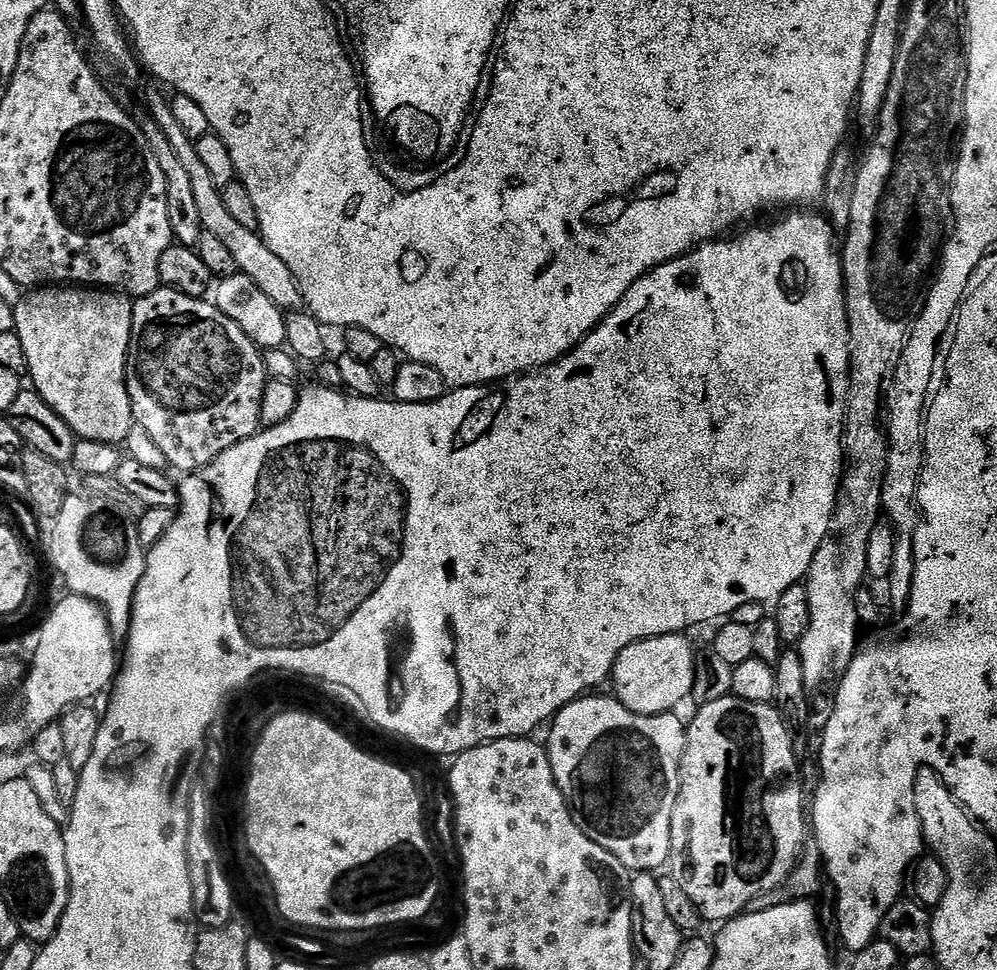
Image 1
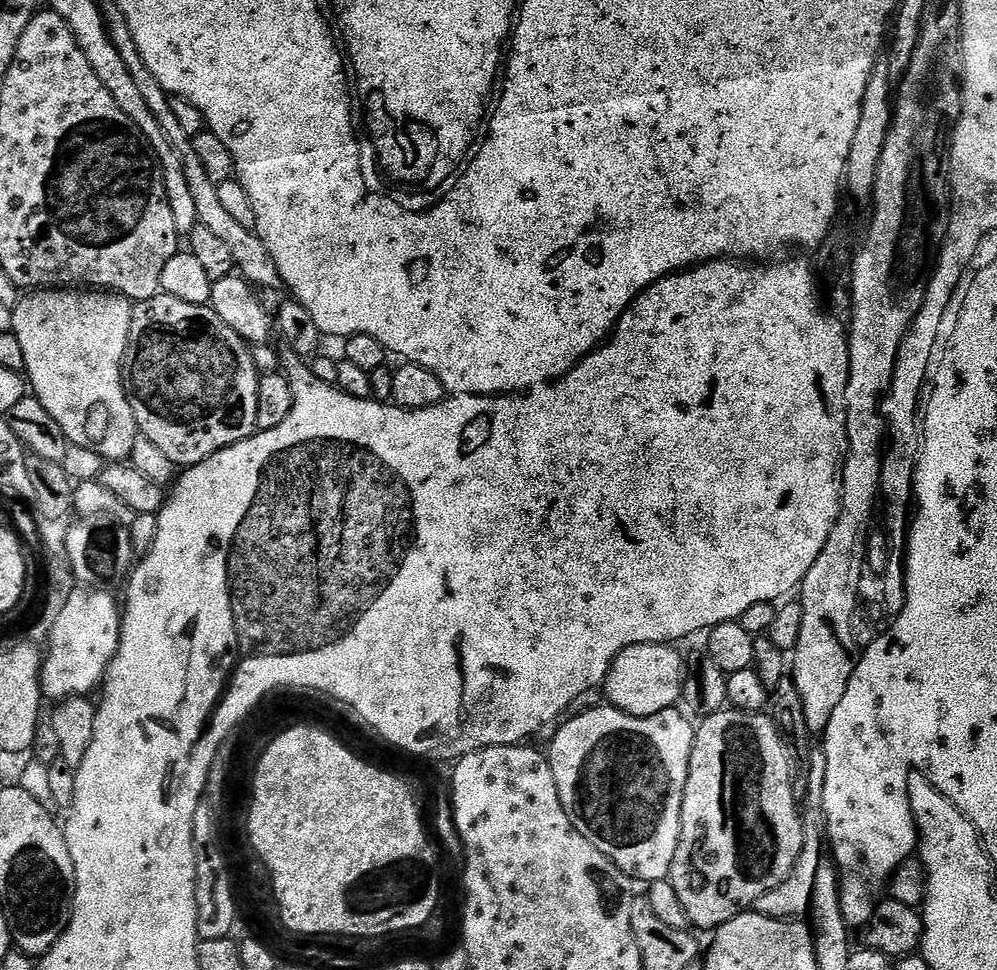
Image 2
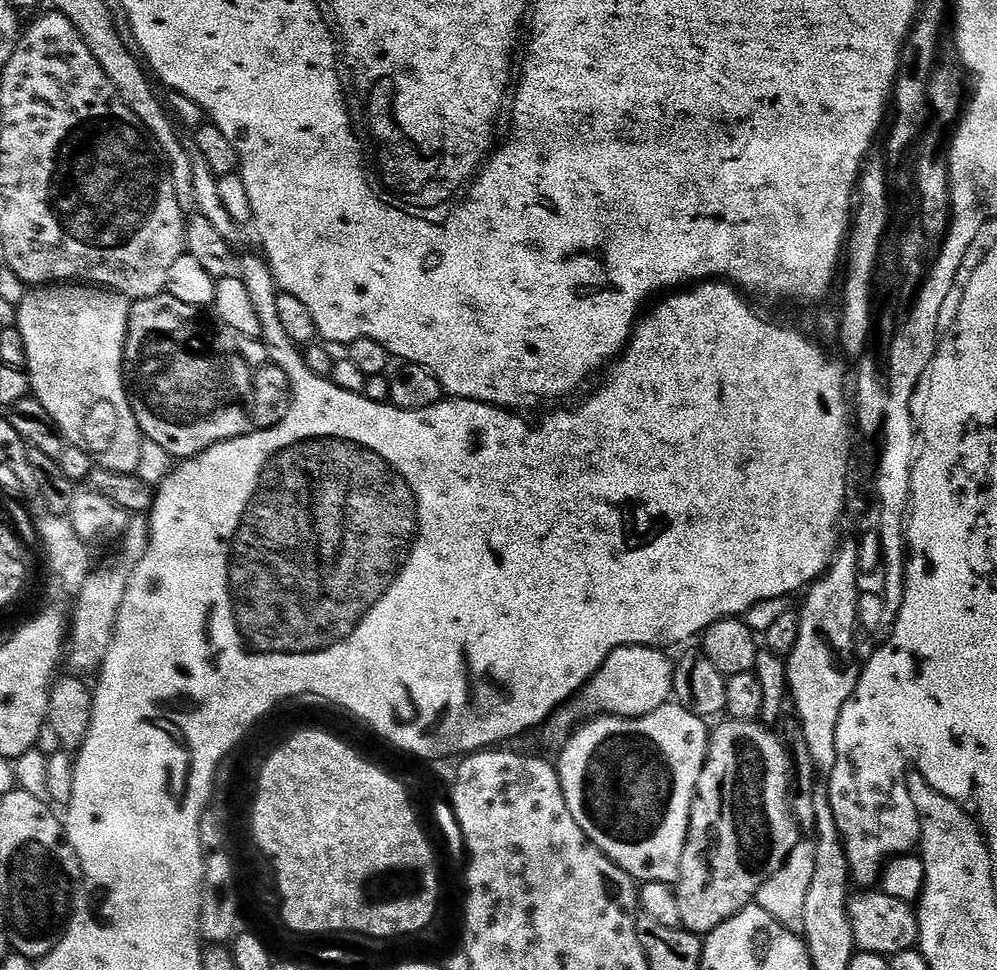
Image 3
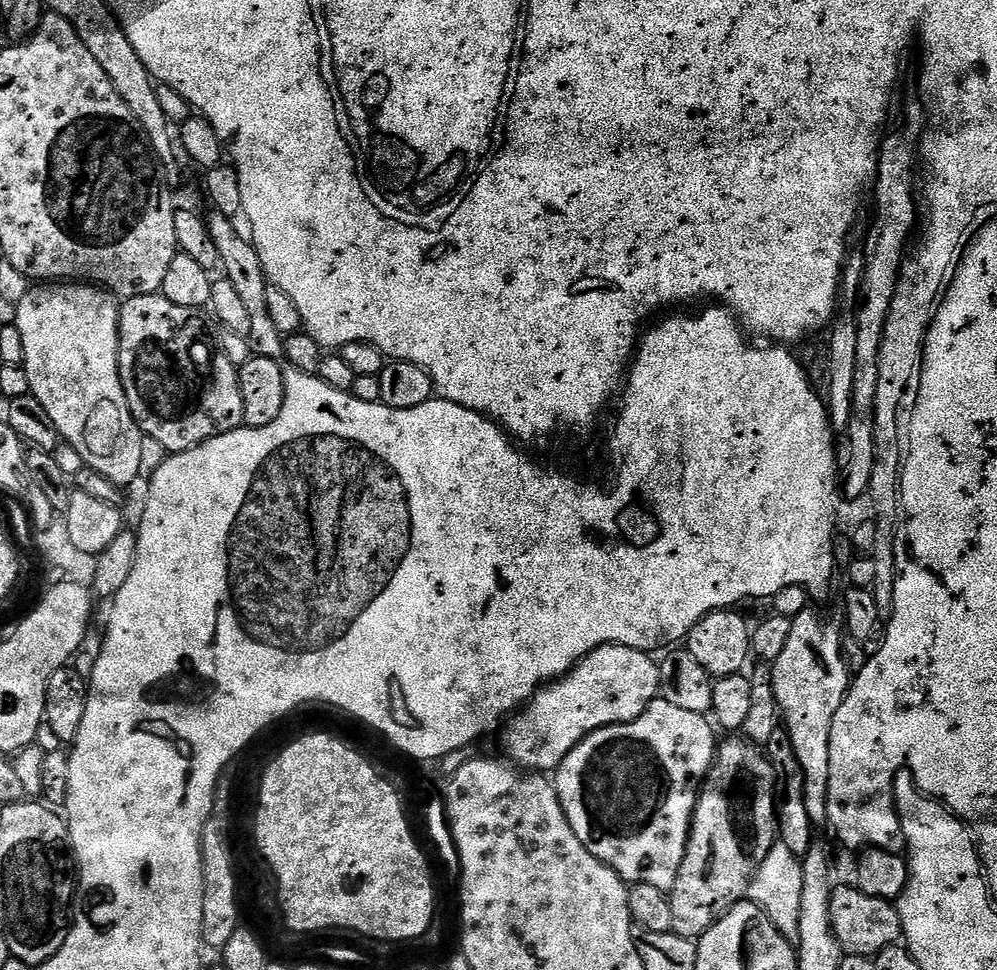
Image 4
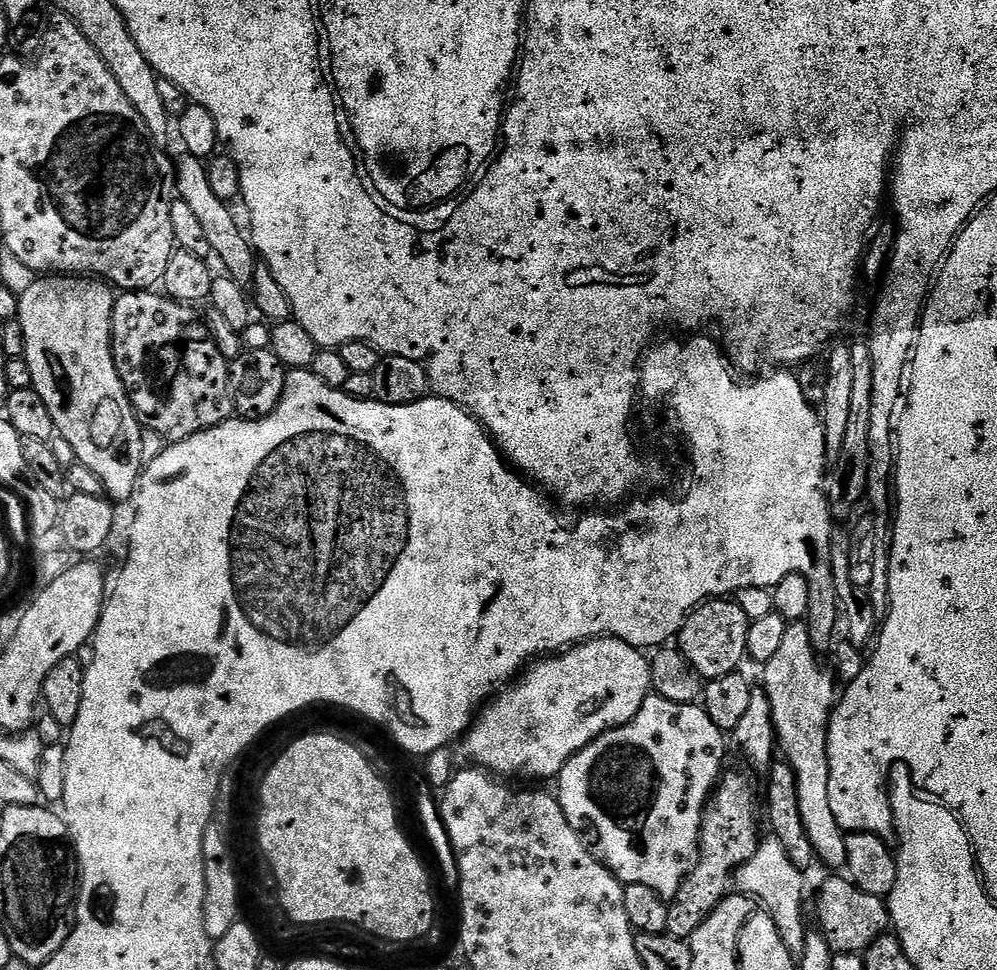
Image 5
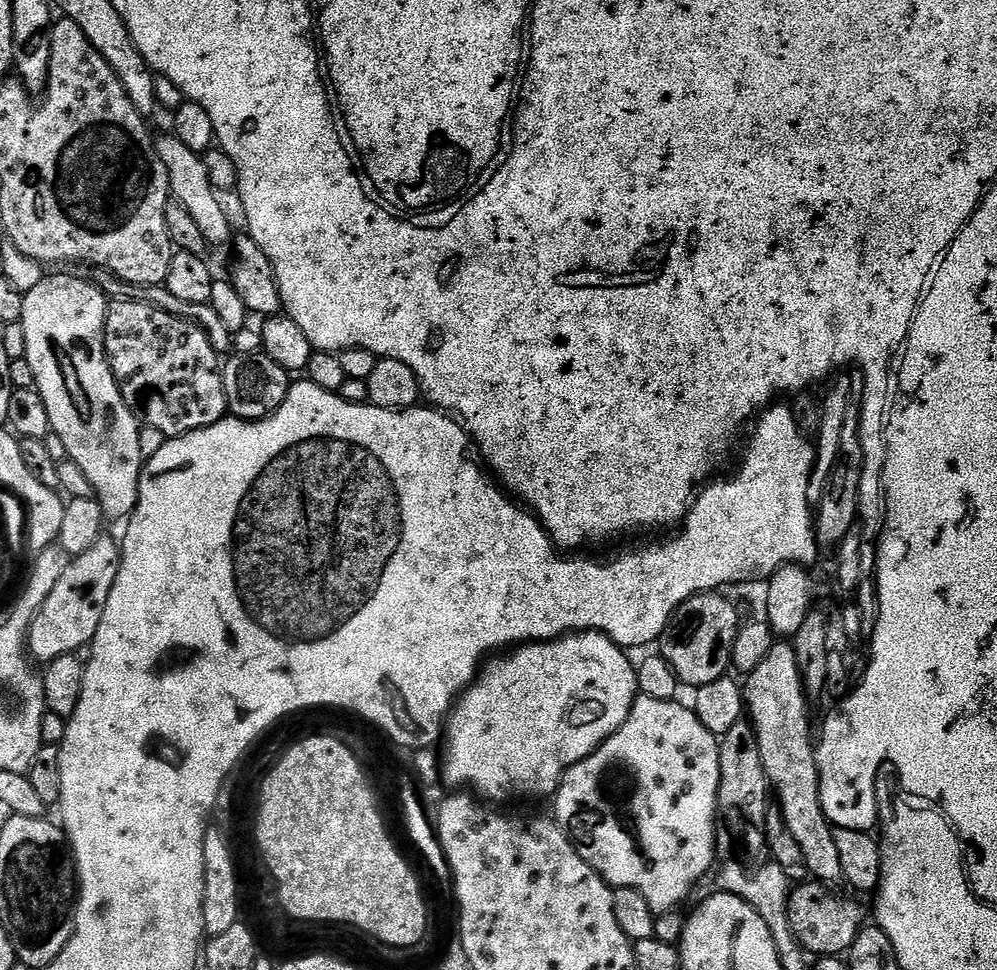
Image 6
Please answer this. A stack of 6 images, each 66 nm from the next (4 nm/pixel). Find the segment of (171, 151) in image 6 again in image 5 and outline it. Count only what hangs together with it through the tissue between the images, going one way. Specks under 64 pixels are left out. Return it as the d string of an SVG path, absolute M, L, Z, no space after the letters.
M187 154L181 155L181 157L181 160L177 159L174 164L176 173L175 195L184 200L186 206L190 206L190 211L199 219L212 247L212 256L224 263L223 271L235 284L251 285L258 271L258 256L246 235L245 229L244 232L240 229L235 214L228 209L231 207L225 201L220 200L218 194L214 194L214 190L211 189L205 161Z

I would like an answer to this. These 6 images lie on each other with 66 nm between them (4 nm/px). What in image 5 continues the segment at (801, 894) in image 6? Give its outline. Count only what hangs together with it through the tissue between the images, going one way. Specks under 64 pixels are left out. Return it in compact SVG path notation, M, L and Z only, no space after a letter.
M851 879L828 880L816 896L818 931L834 954L842 952L863 953L874 941L889 931L887 903L879 896L858 890Z

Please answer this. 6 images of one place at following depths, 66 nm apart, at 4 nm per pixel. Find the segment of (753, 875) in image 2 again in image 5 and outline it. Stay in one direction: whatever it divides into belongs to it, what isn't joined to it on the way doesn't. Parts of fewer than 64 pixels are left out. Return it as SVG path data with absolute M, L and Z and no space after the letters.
M732 772L723 777L714 789L714 795L704 810L700 827L700 853L688 871L688 877L680 883L676 896L671 897L666 914L667 935L679 940L691 941L694 930L706 922L706 918L729 895L733 876L740 867L755 856L762 841L762 833L756 829L756 804L748 780Z

